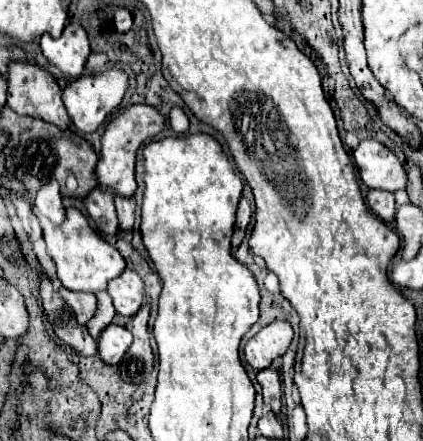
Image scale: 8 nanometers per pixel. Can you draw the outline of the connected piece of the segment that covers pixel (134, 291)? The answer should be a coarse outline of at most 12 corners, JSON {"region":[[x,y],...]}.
{"region":[[126,269],[110,281],[118,315],[134,317],[146,301],[144,281]]}

